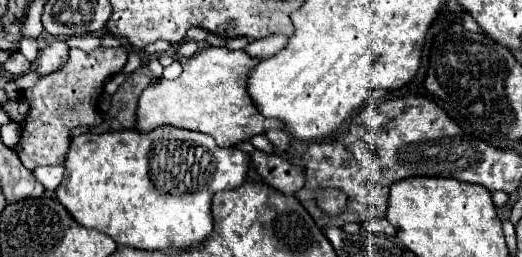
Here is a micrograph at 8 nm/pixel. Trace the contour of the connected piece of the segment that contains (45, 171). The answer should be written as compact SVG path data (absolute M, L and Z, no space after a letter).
M56 164L56 166L40 166L34 170L34 176L44 184L46 190L56 190L58 184L62 182L64 176L64 166Z

